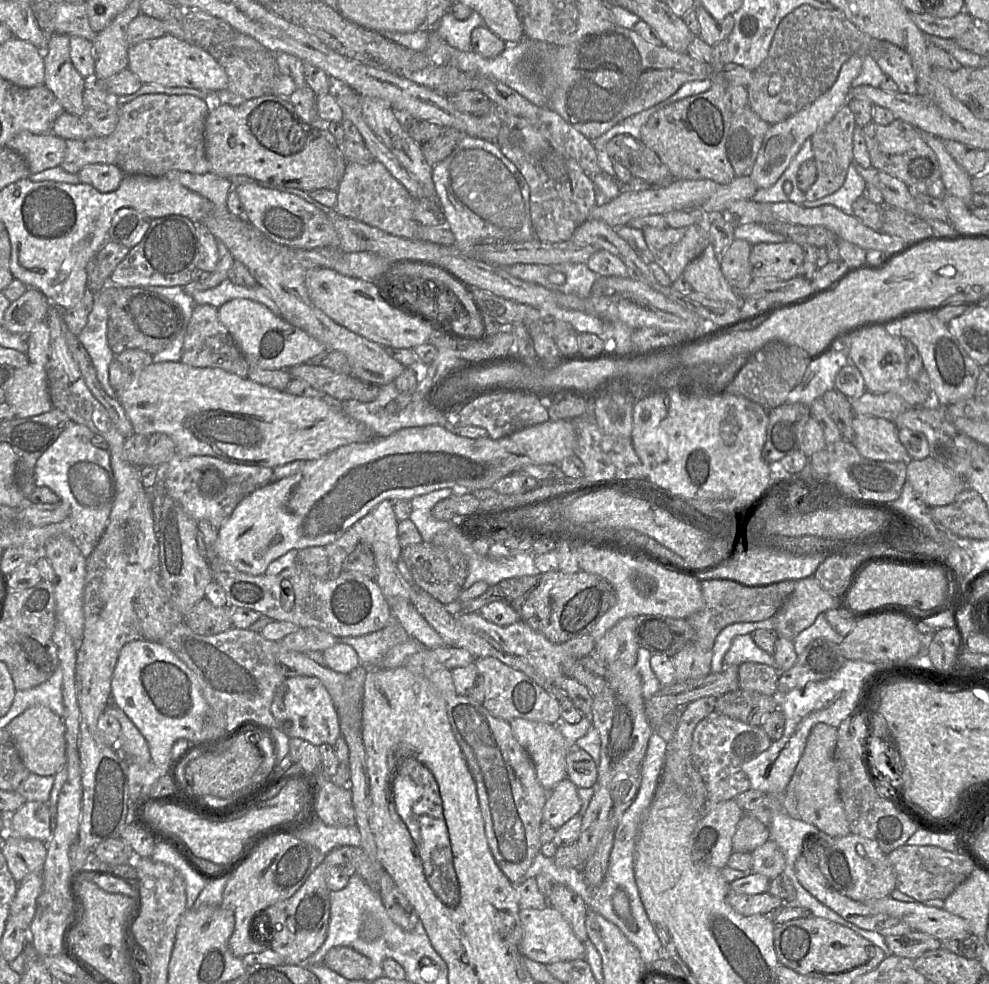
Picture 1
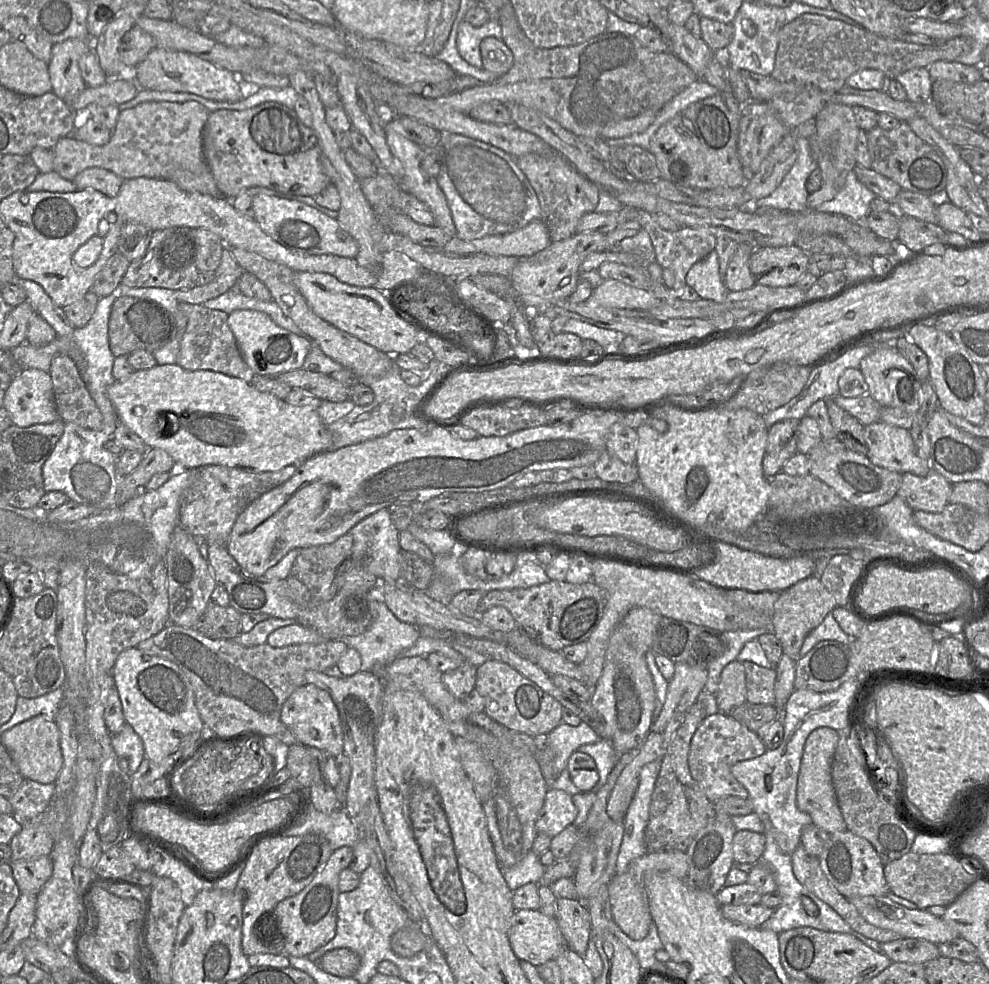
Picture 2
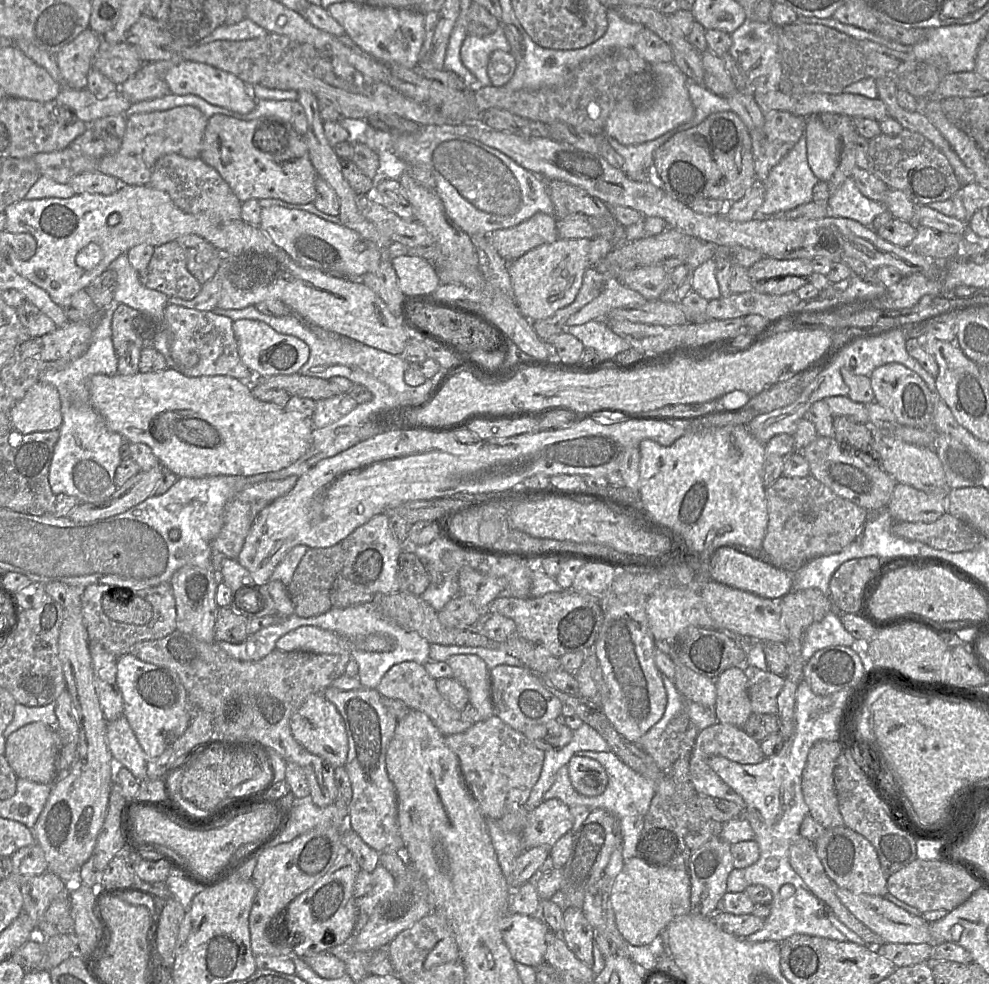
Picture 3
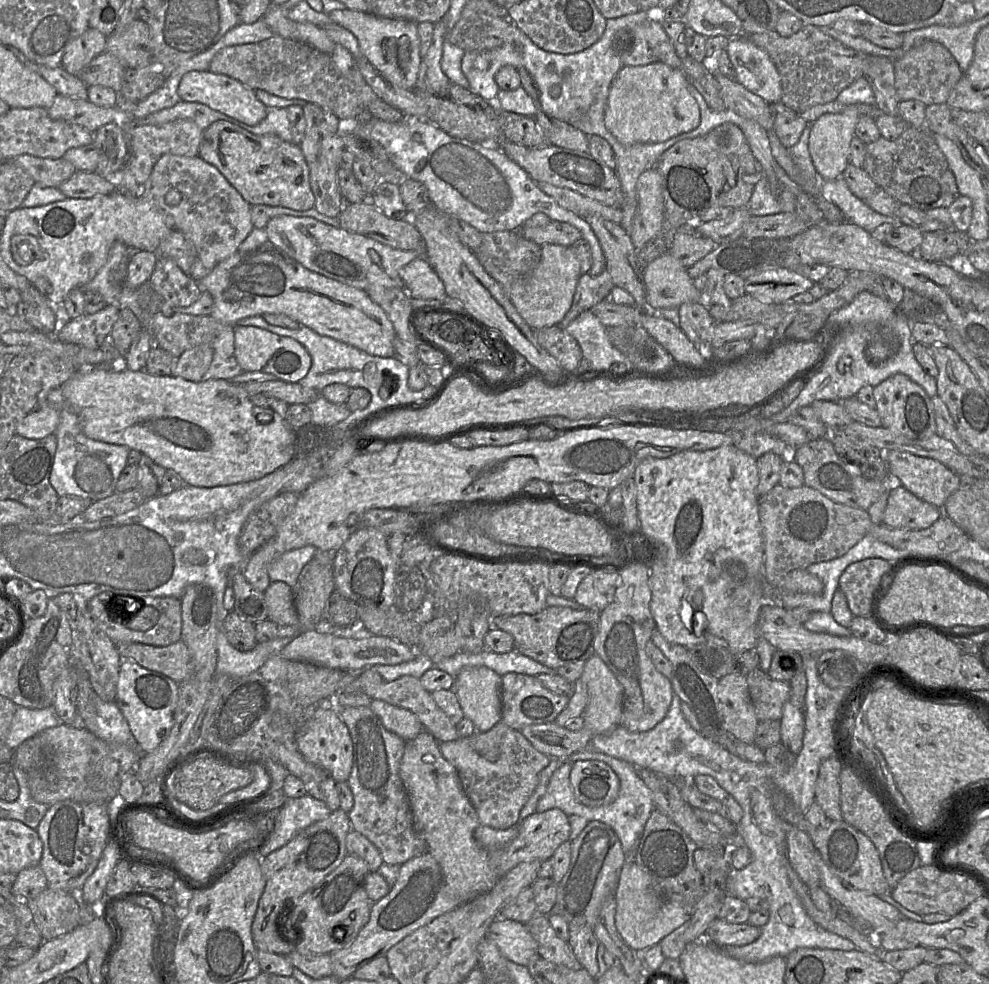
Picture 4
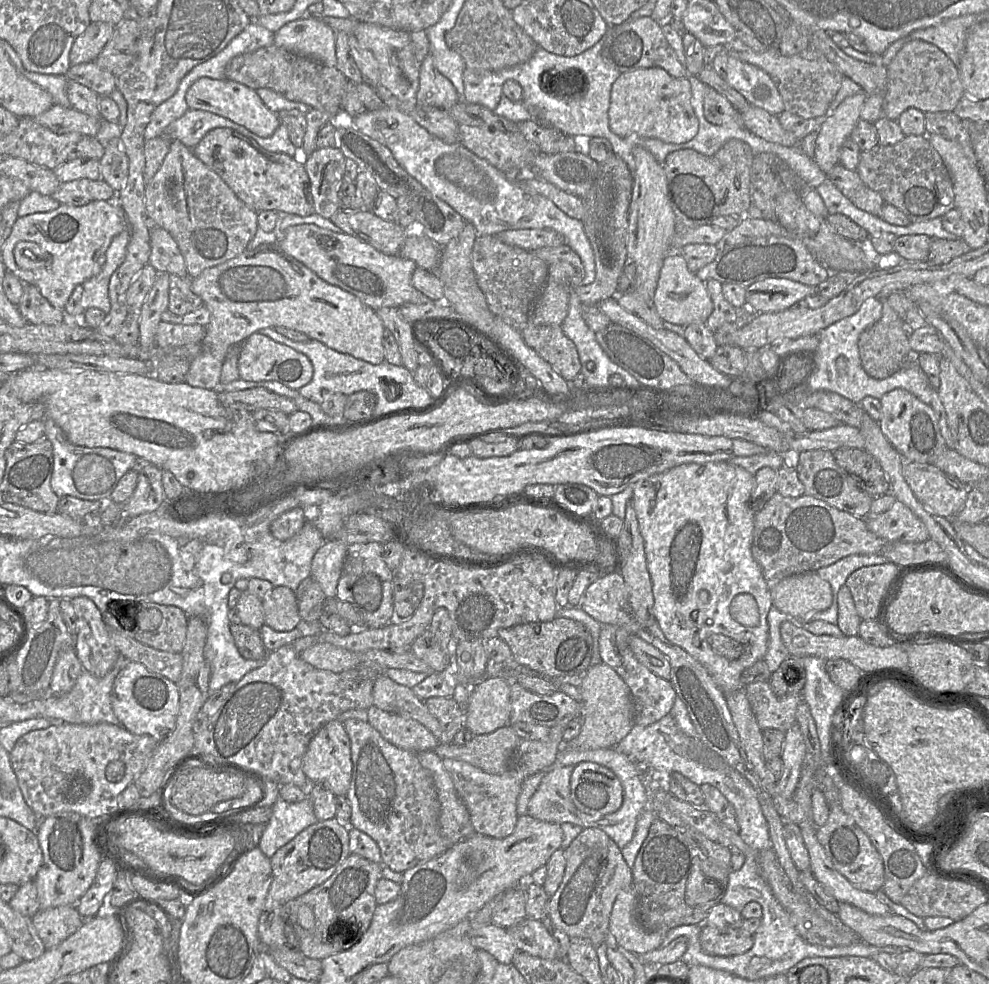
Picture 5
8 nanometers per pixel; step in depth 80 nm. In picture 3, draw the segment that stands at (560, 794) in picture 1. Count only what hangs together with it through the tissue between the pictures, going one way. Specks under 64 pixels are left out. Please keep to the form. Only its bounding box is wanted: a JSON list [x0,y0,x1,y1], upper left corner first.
[521,799,573,850]

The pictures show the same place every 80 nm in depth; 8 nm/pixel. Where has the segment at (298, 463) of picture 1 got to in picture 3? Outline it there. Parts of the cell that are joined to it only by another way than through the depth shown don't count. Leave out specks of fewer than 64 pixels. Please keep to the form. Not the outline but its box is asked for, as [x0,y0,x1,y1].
[211,476,297,561]

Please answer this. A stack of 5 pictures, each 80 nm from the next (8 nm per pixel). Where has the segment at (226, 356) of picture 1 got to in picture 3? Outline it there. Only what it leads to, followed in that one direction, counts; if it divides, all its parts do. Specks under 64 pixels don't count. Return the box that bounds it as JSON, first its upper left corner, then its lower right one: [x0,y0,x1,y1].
[163,304,255,385]

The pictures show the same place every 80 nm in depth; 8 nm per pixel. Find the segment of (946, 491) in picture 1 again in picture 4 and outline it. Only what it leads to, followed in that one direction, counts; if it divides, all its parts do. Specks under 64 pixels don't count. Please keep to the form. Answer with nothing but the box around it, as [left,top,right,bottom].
[882,486,942,530]

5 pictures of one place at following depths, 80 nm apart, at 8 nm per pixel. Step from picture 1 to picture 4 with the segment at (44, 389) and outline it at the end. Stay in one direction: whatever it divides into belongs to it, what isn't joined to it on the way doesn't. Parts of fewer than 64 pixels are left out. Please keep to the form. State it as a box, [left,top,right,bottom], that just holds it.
[16,404,60,439]

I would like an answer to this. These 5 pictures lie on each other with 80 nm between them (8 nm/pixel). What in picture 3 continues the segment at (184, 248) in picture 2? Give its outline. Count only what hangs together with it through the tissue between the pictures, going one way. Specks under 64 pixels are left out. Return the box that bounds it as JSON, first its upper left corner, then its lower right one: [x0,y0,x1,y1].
[139,240,202,300]

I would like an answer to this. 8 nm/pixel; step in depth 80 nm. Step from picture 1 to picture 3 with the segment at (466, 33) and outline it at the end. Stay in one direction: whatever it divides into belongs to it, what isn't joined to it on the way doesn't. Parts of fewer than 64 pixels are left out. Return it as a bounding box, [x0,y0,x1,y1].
[460,28,510,86]

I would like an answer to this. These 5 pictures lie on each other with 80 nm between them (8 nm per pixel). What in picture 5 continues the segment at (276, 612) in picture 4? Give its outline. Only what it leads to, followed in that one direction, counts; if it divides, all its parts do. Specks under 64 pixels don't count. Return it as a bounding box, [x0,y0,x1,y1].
[262,586,301,631]

